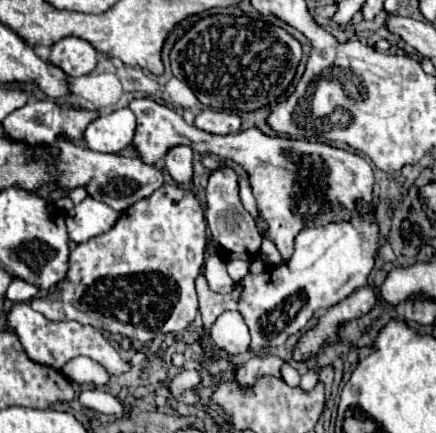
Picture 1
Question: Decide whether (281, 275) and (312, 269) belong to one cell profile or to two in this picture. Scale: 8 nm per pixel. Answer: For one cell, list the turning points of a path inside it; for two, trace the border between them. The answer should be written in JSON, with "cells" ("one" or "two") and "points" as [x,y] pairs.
{"cells":"one","points":[[307,274]]}

